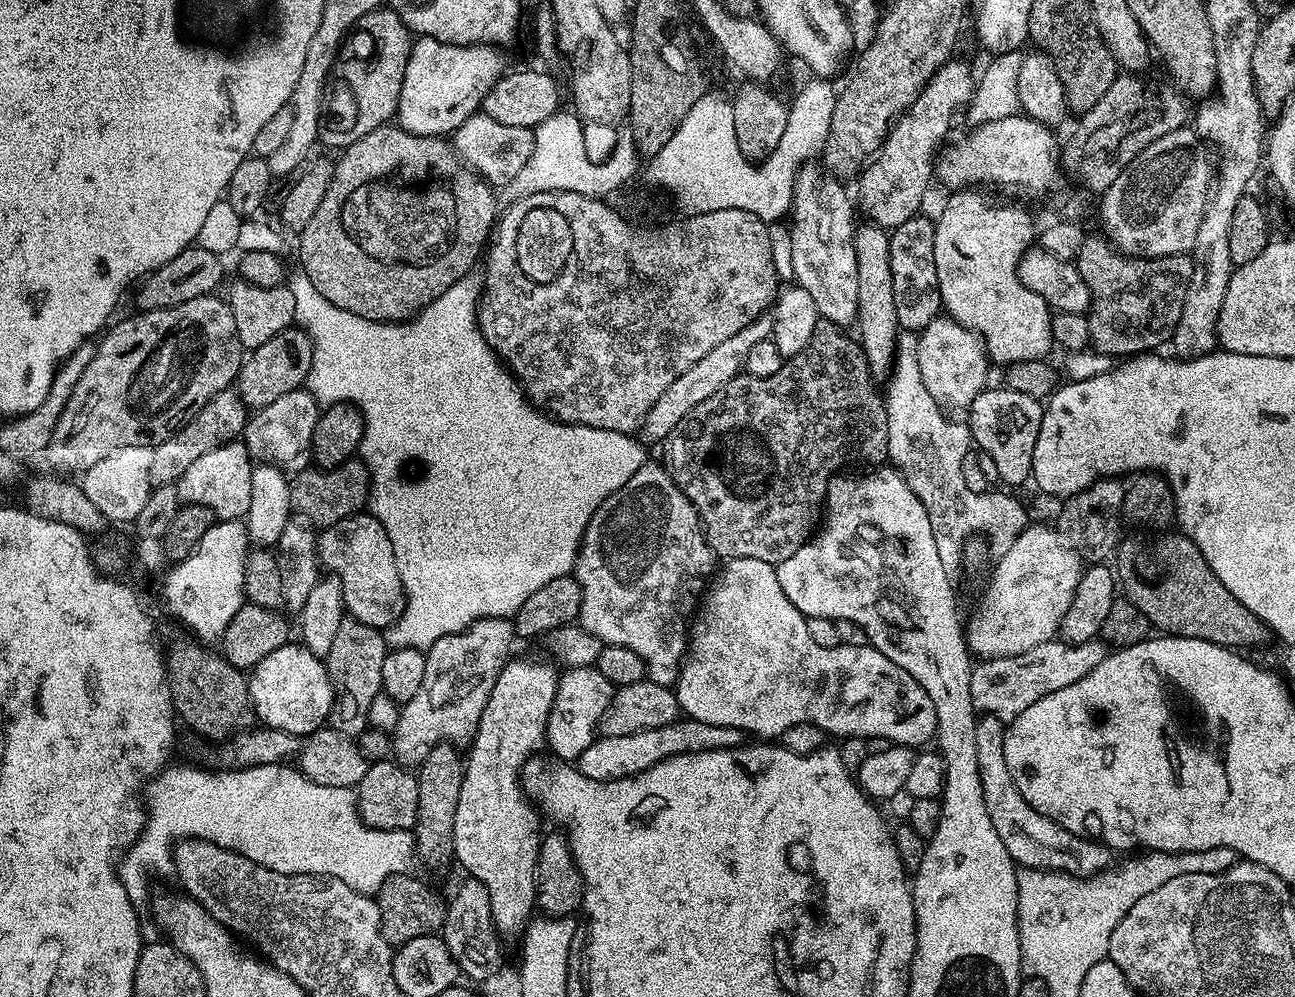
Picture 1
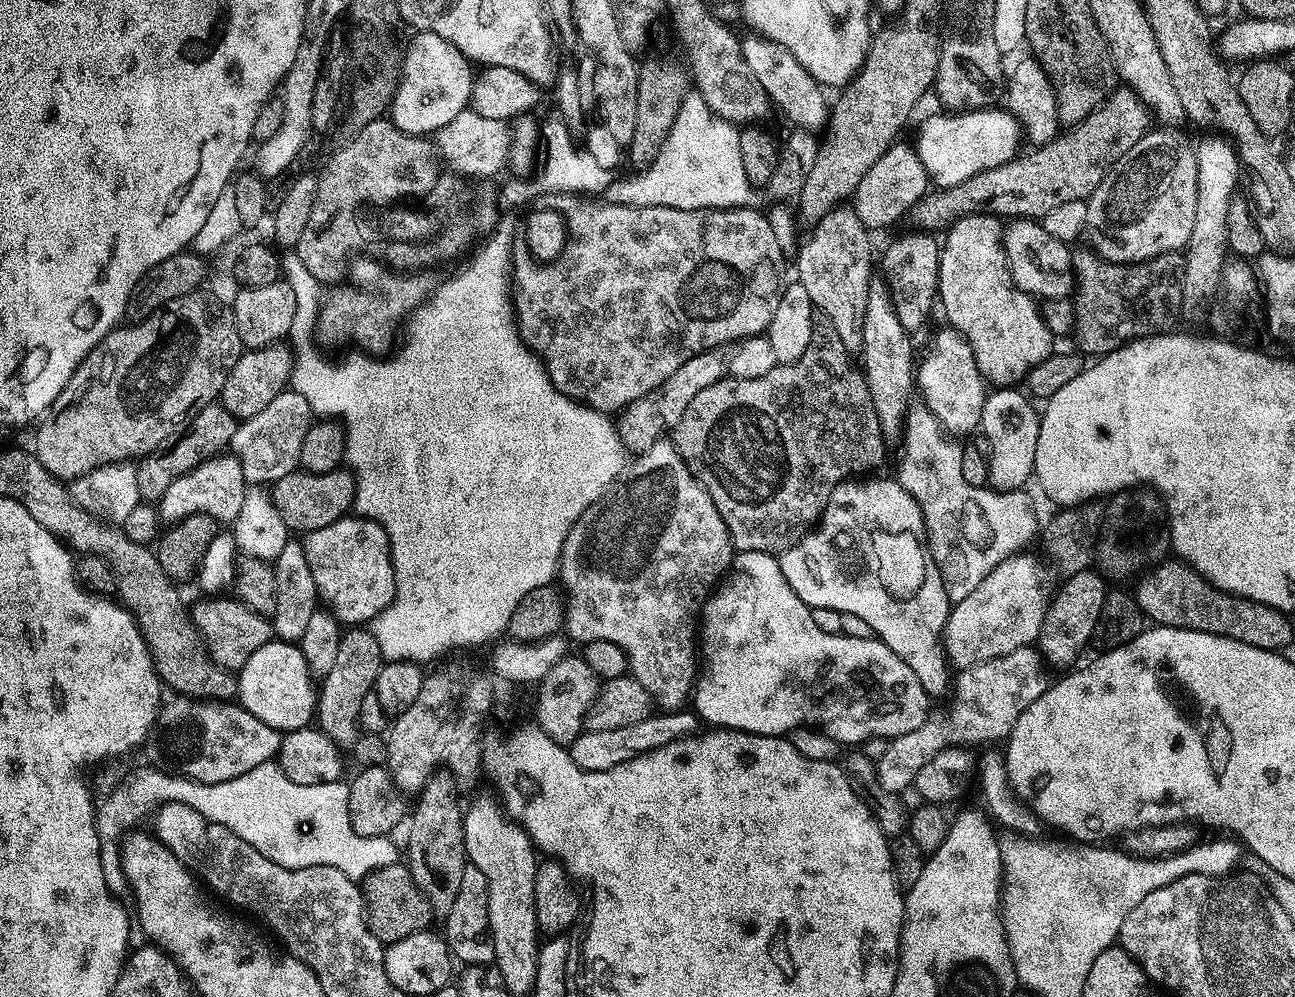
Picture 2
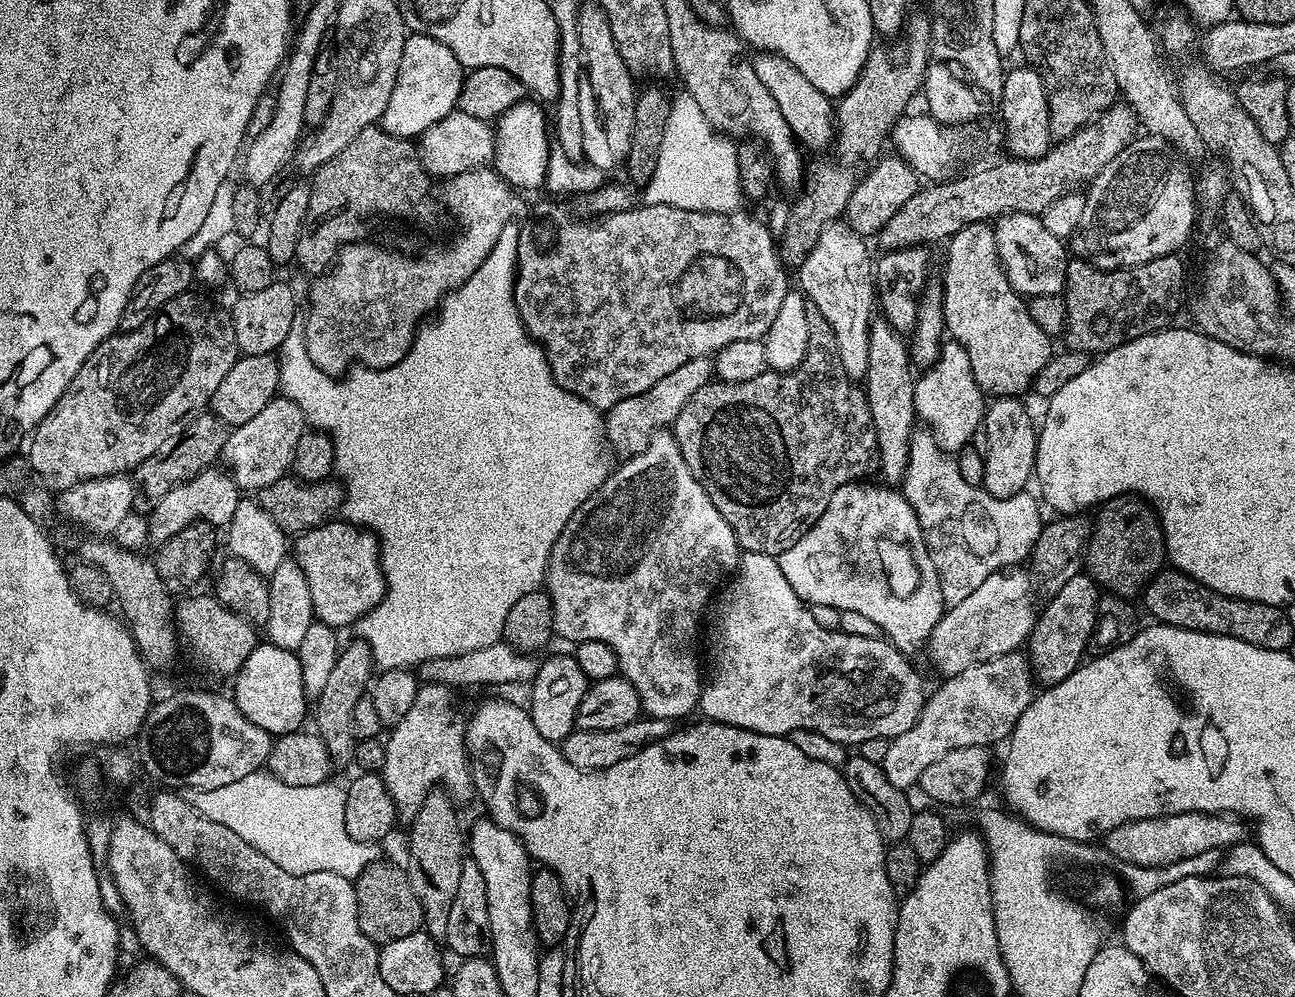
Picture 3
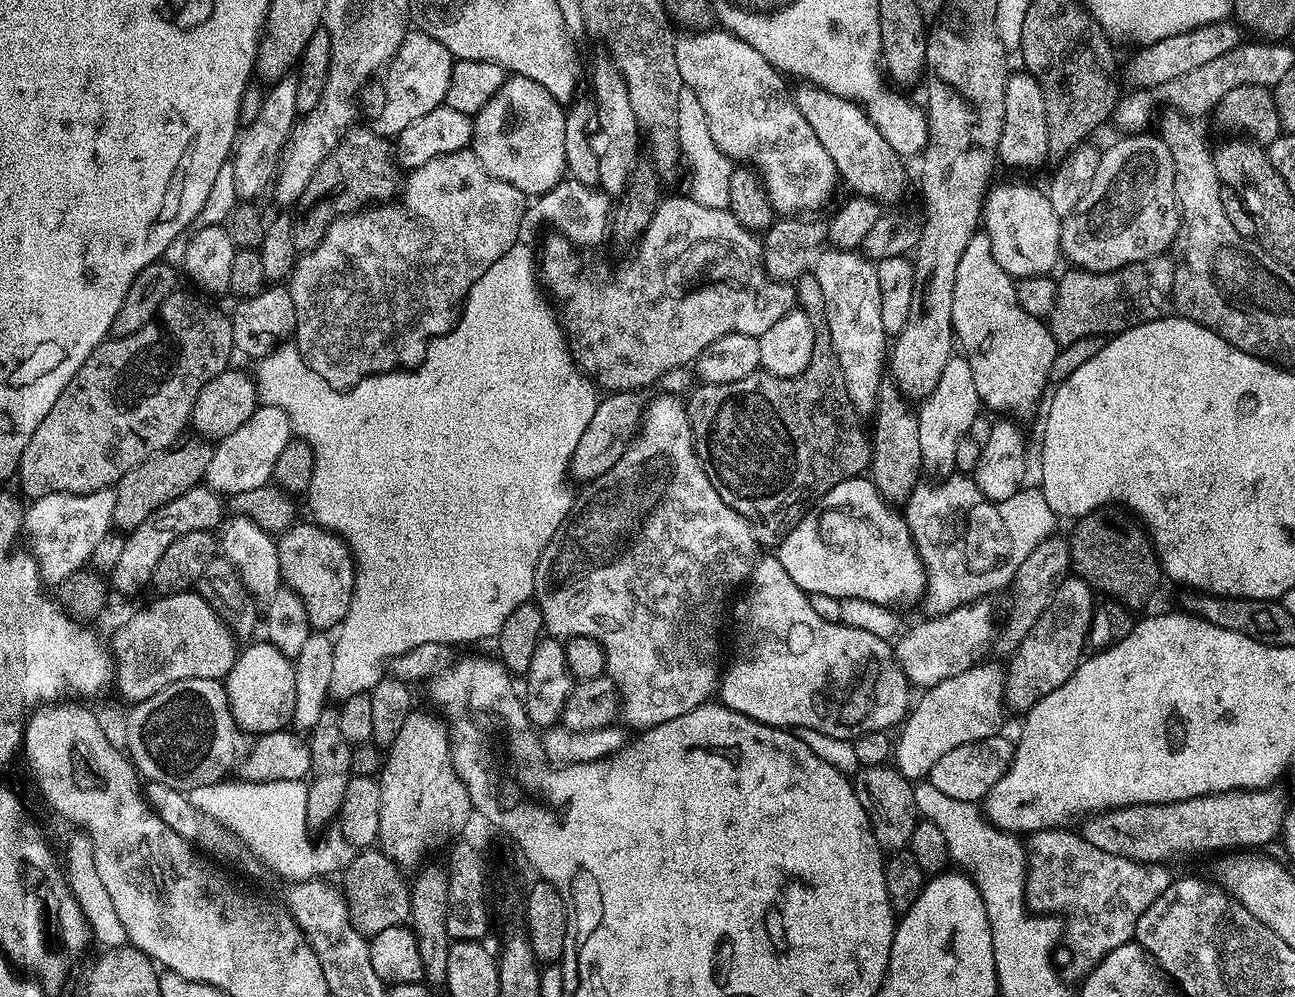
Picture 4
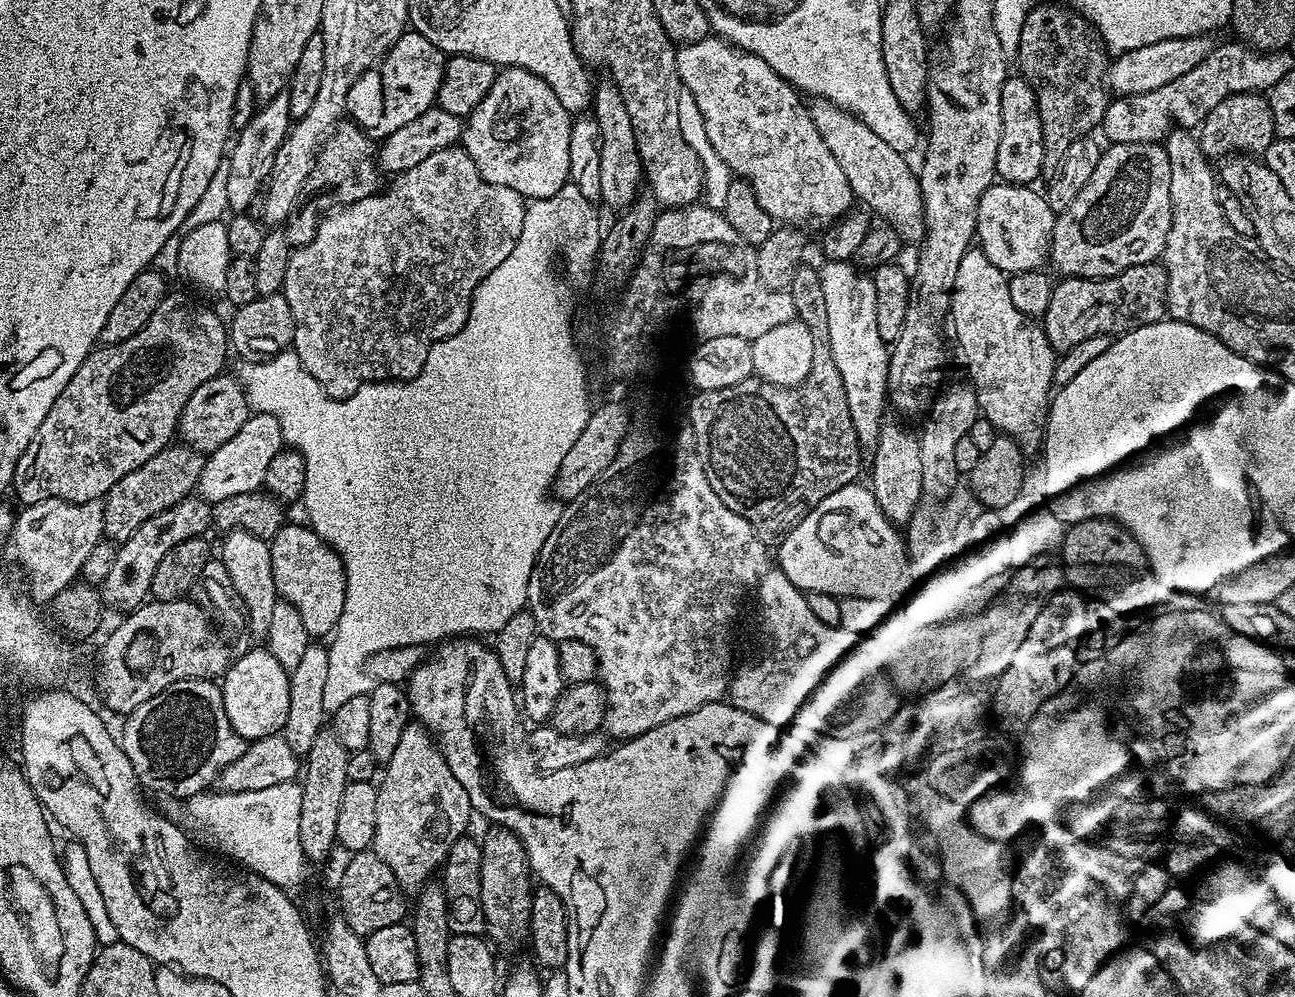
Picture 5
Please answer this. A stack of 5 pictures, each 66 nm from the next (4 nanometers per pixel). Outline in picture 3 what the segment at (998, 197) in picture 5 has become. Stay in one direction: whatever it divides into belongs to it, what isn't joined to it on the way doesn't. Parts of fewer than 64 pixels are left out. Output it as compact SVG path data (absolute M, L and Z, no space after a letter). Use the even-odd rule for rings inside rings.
M1010 212L999 217L994 227L1000 264L1015 292L1025 298L1042 294L1058 296L1063 293L1070 256L1066 251L1065 241L1046 230L1039 215L1031 212Z

